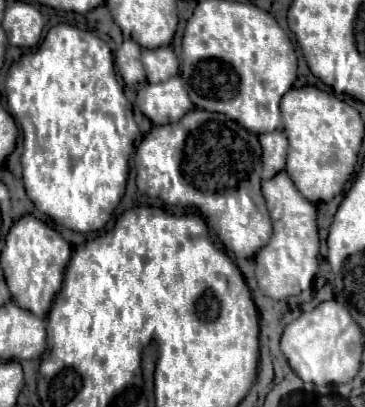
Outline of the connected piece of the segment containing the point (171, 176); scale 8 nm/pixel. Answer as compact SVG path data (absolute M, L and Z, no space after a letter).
M194 108L180 122L168 126L154 126L136 148L134 164L138 170L136 184L142 194L160 198L167 206L194 206L194 209L200 209L202 218L214 228L220 242L236 258L252 258L256 250L260 250L268 242L272 234L272 224L266 202L260 194L260 144L252 132L244 130L228 116Z

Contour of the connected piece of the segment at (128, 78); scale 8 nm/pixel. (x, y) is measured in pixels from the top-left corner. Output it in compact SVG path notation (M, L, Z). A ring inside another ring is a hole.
M124 40L122 46L116 50L116 68L126 86L134 86L146 82L146 72L140 62L140 46L132 40Z

